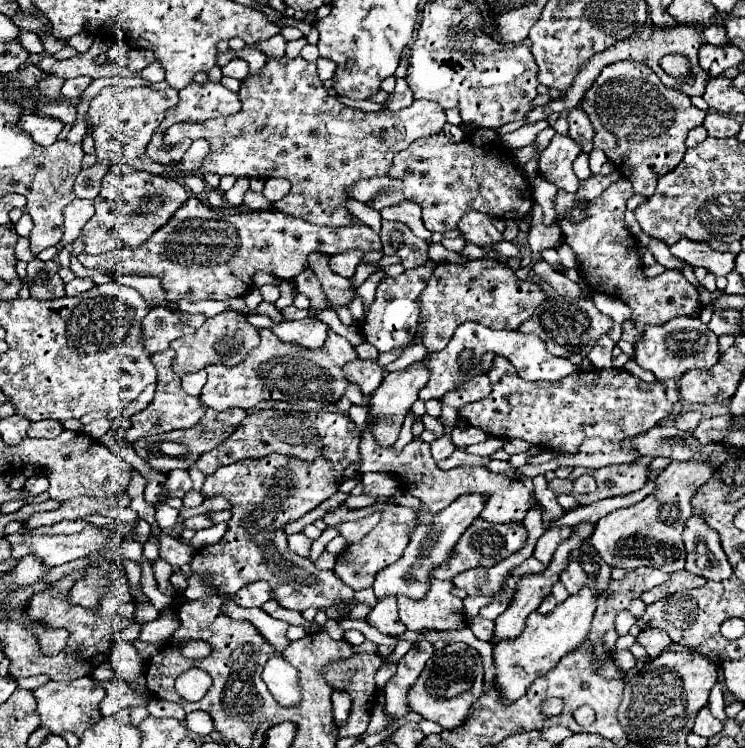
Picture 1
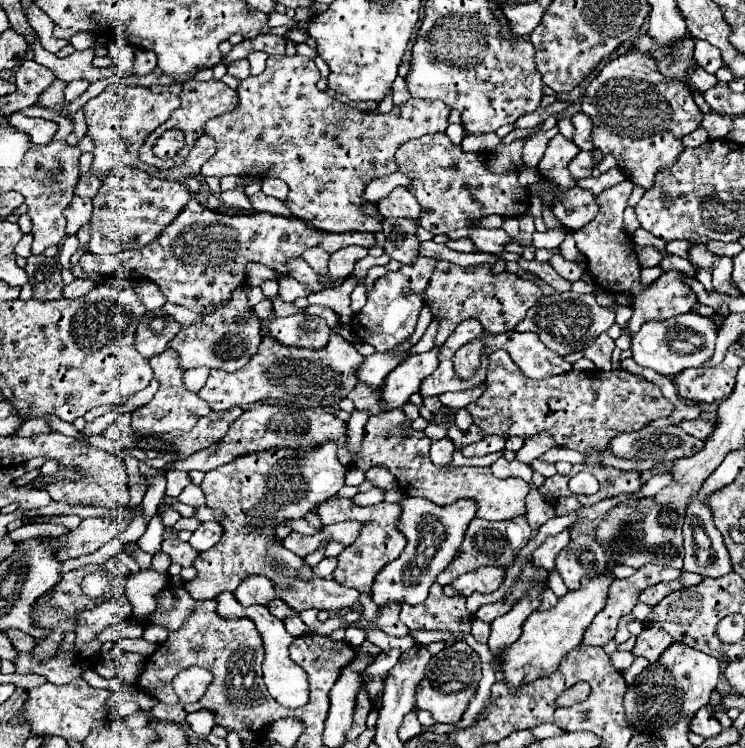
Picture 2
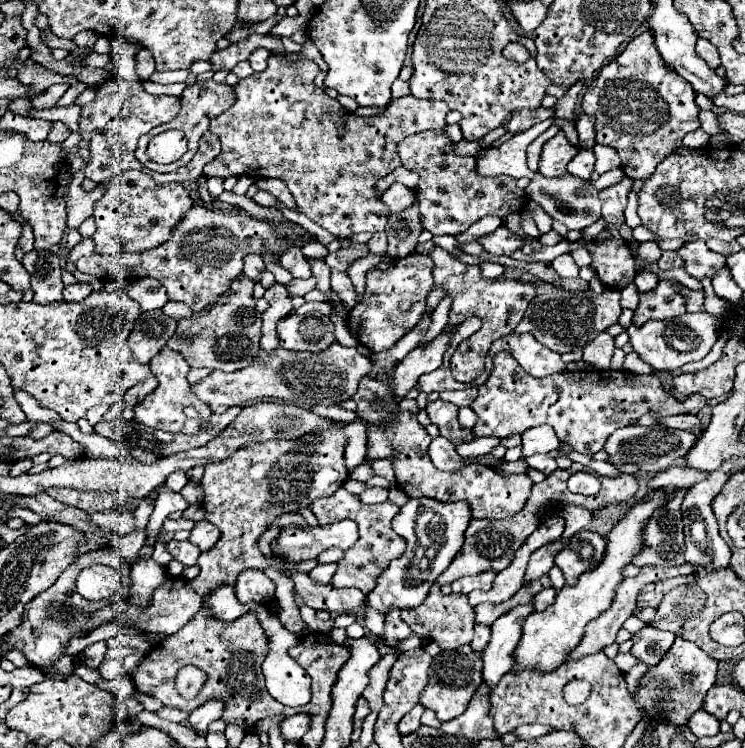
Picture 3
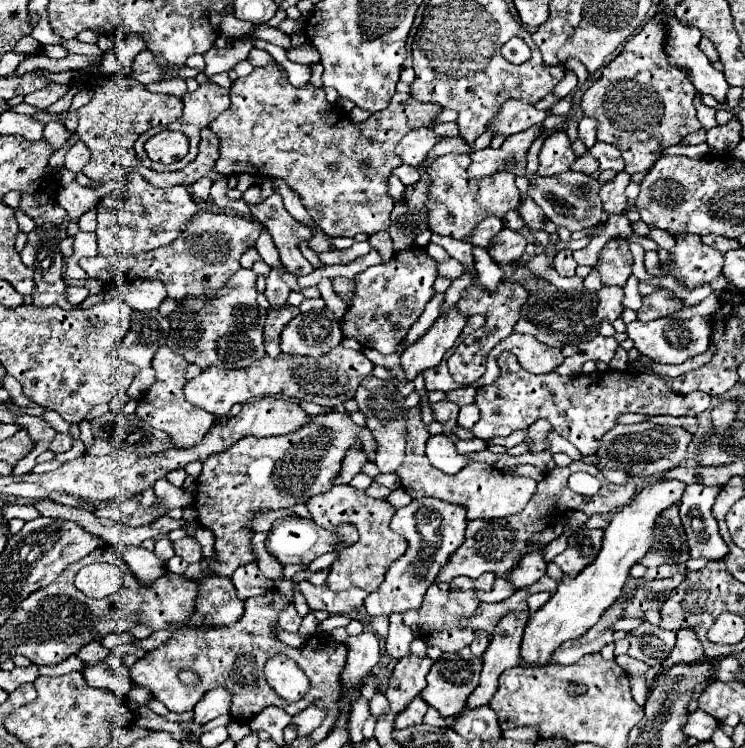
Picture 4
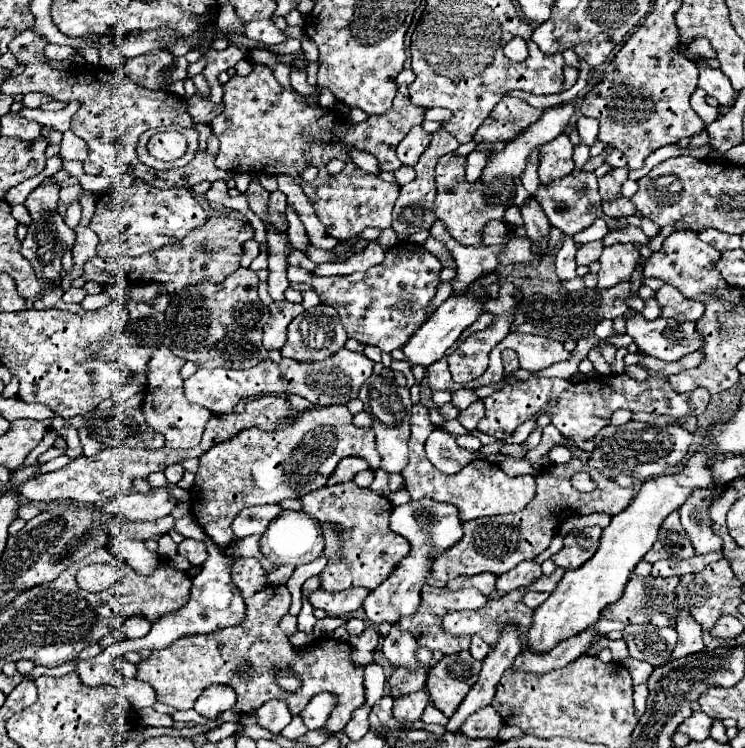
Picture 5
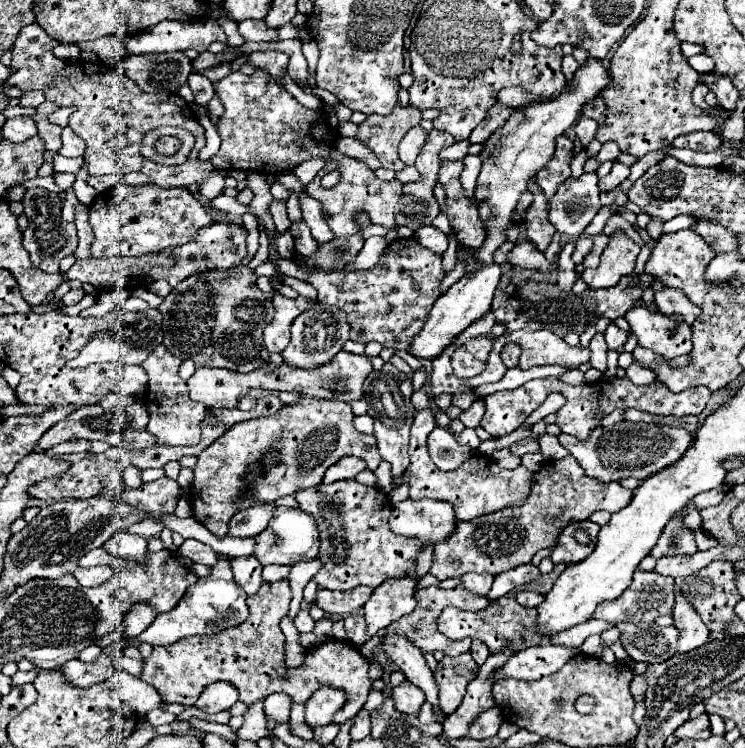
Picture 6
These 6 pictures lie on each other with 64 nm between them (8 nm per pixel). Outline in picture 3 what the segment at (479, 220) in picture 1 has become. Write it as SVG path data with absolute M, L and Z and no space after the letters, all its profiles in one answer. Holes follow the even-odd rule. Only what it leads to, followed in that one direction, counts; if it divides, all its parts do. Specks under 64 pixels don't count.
M500 226L496 232L480 238L480 244L494 256L510 256L524 246L524 240L518 234L512 234L506 226Z

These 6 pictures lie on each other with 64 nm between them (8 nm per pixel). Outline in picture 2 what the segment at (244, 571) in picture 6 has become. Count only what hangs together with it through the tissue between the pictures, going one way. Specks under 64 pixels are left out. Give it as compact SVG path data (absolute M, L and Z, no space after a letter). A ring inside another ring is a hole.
M248 576L234 592L236 600L242 606L250 604L268 604L276 598L276 588L272 586L272 580L266 576Z

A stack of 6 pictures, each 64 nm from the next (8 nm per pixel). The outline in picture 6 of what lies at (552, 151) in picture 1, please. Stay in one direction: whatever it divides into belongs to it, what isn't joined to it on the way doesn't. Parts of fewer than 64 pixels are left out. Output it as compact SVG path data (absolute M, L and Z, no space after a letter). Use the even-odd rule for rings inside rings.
M560 136L556 140L556 154L546 164L546 168L540 170L540 176L536 176L536 184L540 186L546 200L550 200L556 192L556 188L570 178L570 160L574 156L572 142L566 136Z

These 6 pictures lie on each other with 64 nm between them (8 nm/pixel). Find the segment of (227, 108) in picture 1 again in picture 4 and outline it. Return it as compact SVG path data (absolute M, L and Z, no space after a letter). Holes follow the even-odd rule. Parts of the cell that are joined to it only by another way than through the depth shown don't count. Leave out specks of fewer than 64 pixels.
M206 82L202 86L198 86L196 92L186 92L182 96L184 102L184 116L182 120L170 124L170 130L180 130L189 137L189 151L186 158L172 162L172 164L160 164L156 162L156 166L152 166L152 170L158 172L172 172L172 170L180 170L186 164L190 164L196 154L198 154L198 146L200 142L200 130L204 126L208 126L214 118L218 118L230 104L228 100L228 88L216 86L212 82Z

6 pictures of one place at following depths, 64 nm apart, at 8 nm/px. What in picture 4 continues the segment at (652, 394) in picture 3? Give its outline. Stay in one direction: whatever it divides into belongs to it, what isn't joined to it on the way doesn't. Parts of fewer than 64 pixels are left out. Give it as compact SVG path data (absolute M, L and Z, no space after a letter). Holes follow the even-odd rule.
M502 352L498 358L500 378L492 386L478 390L476 406L482 416L472 428L474 436L488 440L494 436L510 436L514 430L528 428L538 418L546 418L552 428L570 440L584 456L596 454L598 440L616 424L616 416L622 412L638 414L670 414L670 416L698 416L710 406L710 396L694 390L690 394L676 394L670 390L664 378L648 372L596 372L590 376L558 376L550 374L528 374L518 364L512 352Z

